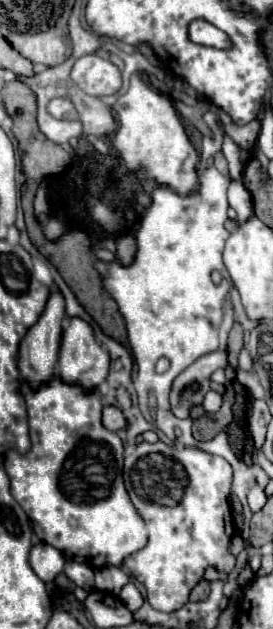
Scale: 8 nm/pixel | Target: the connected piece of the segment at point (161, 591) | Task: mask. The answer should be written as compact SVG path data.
M142 442L126 456L124 482L132 504L148 524L148 544L126 558L124 568L146 586L152 608L162 612L182 608L208 566L234 570L236 558L230 554L234 524L228 502L232 466L224 458L198 448Z

